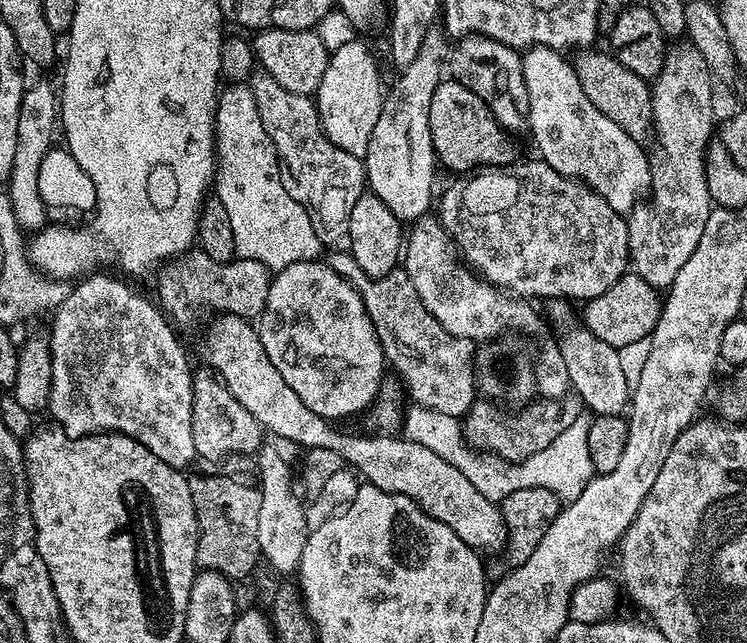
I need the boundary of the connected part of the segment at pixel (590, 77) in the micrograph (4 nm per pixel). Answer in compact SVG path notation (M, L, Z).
M584 50L574 60L578 80L588 98L598 110L606 114L611 121L616 122L622 130L626 130L636 141L643 141L643 136L649 135L652 123L652 89L649 81L643 80L634 70L626 70L615 55L607 51Z

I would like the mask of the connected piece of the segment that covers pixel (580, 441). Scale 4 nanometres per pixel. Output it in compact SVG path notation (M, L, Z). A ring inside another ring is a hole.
M417 404L415 406L409 407L409 412L406 411L402 416L402 425L404 424L404 429L402 429L402 435L406 439L412 439L414 442L420 442L423 446L426 446L427 449L434 450L435 454L438 454L439 457L444 458L446 462L450 463L452 466L456 466L458 470L462 471L466 474L467 481L471 483L479 491L481 494L486 494L486 498L490 498L491 500L495 500L497 502L503 501L504 497L510 495L514 490L522 490L523 488L545 488L546 490L550 490L557 496L561 502L567 502L569 500L573 500L574 498L578 498L578 494L582 494L582 490L590 481L592 481L592 477L594 475L594 471L592 469L592 464L590 460L590 453L587 446L587 430L589 421L587 419L581 418L574 422L574 426L569 426L567 430L562 430L562 434L558 434L558 438L554 438L554 442L550 442L550 446L546 446L544 450L538 450L533 456L528 456L525 460L519 462L513 462L511 460L503 460L501 456L491 455L483 450L477 450L468 443L468 441L464 437L464 429L462 427L461 421L457 419L457 417L451 416L450 414L440 414L438 410L432 410L427 408L426 406L422 406L421 404Z

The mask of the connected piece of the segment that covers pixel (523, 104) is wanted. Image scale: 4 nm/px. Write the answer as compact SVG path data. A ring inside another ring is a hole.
M462 36L450 52L451 79L466 86L486 102L500 127L508 132L527 127L529 100L523 76L521 53L488 36Z

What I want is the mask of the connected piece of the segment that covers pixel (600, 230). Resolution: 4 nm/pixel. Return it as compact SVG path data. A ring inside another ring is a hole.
M542 159L522 160L481 167L480 178L474 179L468 186L466 198L454 198L464 202L466 210L462 212L456 212L456 206L452 204L451 190L448 187L443 189L438 200L438 208L440 204L438 219L452 237L452 243L456 245L459 255L485 280L521 298L544 296L543 298L569 298L574 302L577 302L576 300L587 302L598 298L598 294L606 294L606 290L610 290L610 286L614 286L614 282L618 282L620 277L625 275L630 264L627 219L621 213L615 212L588 185L563 176L558 170L545 164ZM518 200L524 200L524 210L508 210L508 224L496 222L492 226L482 226L486 230L480 230L480 216L478 216L480 212L484 214L504 212L504 208L510 208Z

